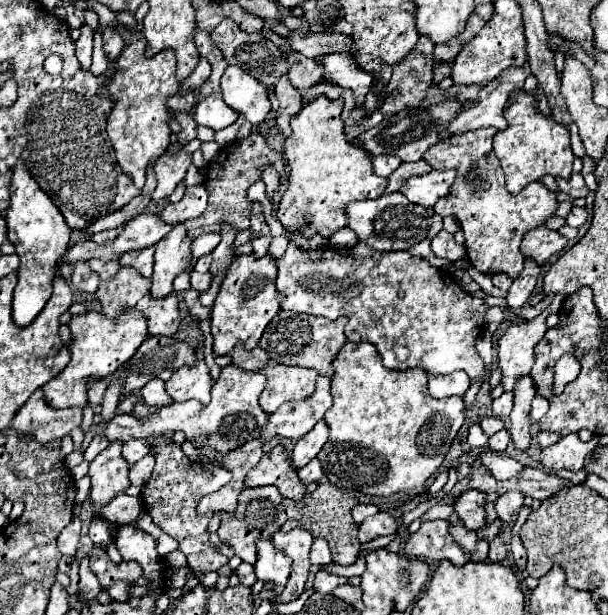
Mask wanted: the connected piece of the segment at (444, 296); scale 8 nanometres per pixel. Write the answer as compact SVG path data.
M365 243L351 249L299 249L289 245L285 255L277 259L277 291L285 295L281 301L283 311L299 311L321 315L327 319L337 319L341 315L349 317L345 335L349 341L369 341L377 347L387 369L405 371L421 367L429 375L445 375L453 371L465 371L469 381L485 377L485 363L475 349L475 339L484 330L487 307L483 299L477 299L463 291L451 275L429 265L427 259L413 257L407 251L379 253L369 249Z

